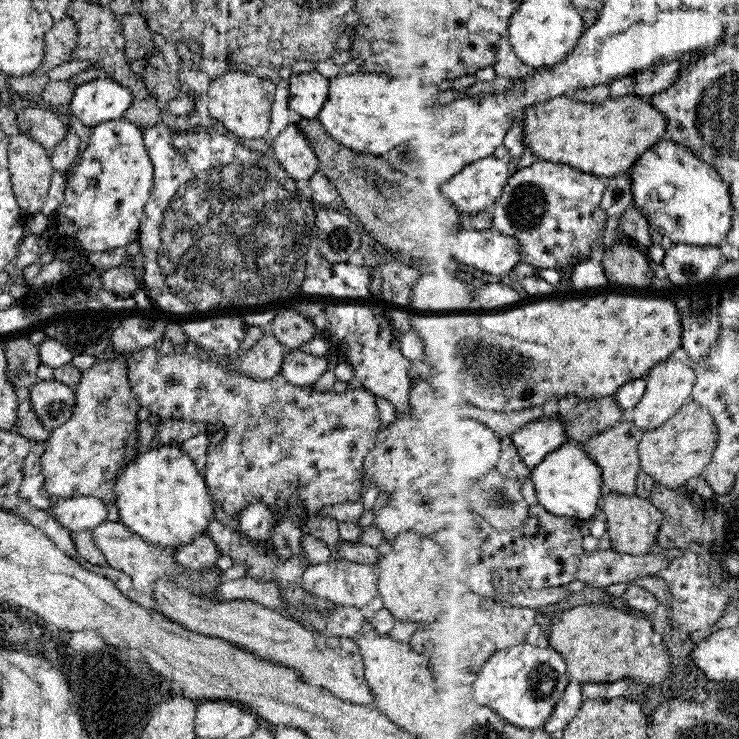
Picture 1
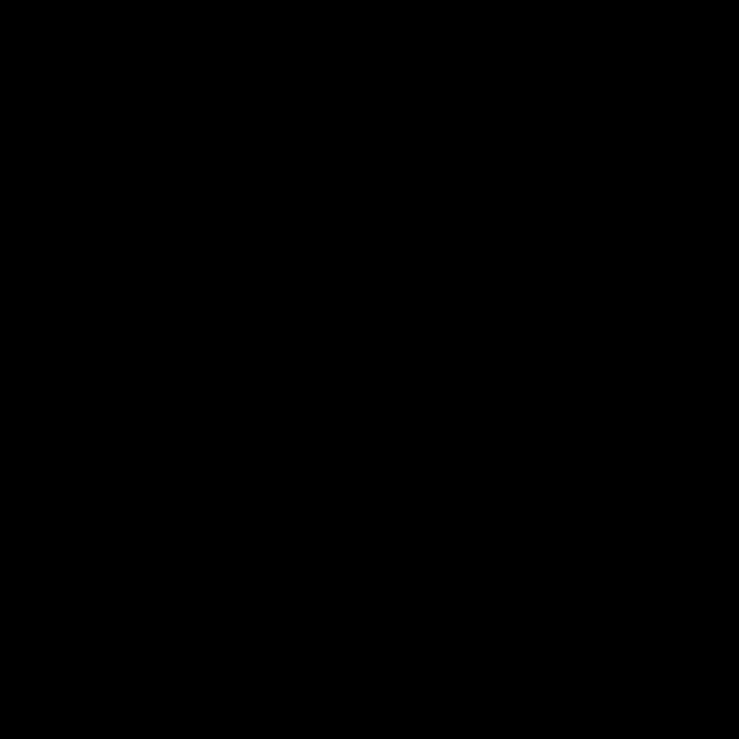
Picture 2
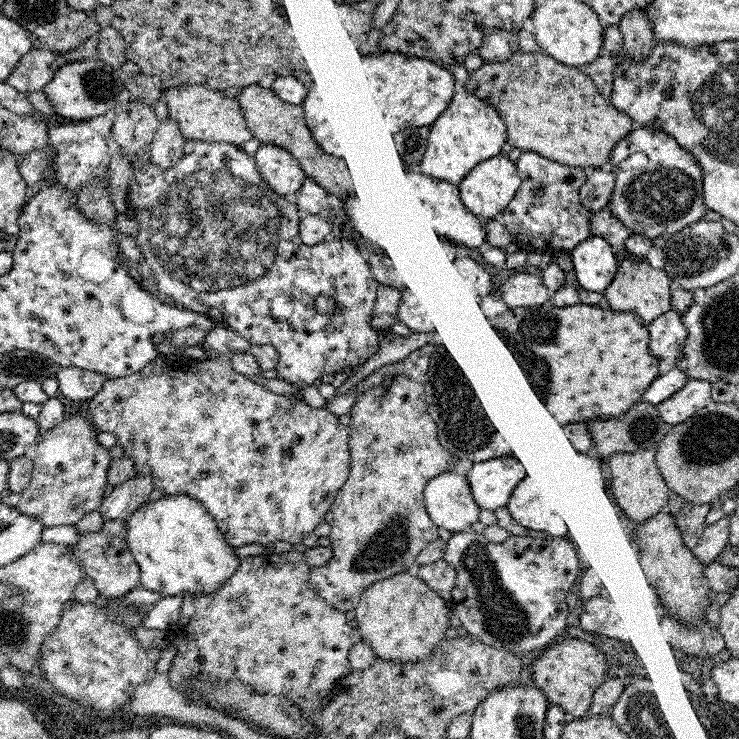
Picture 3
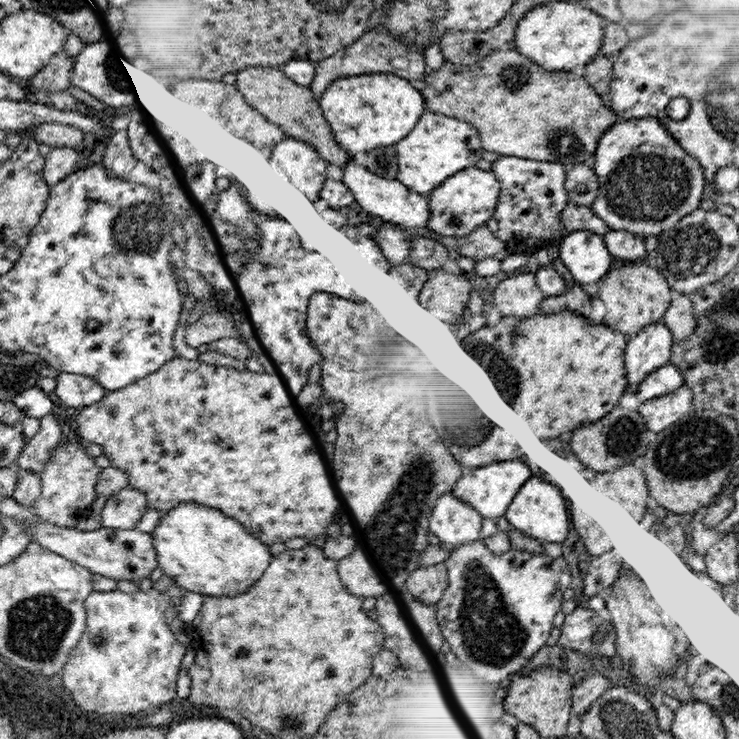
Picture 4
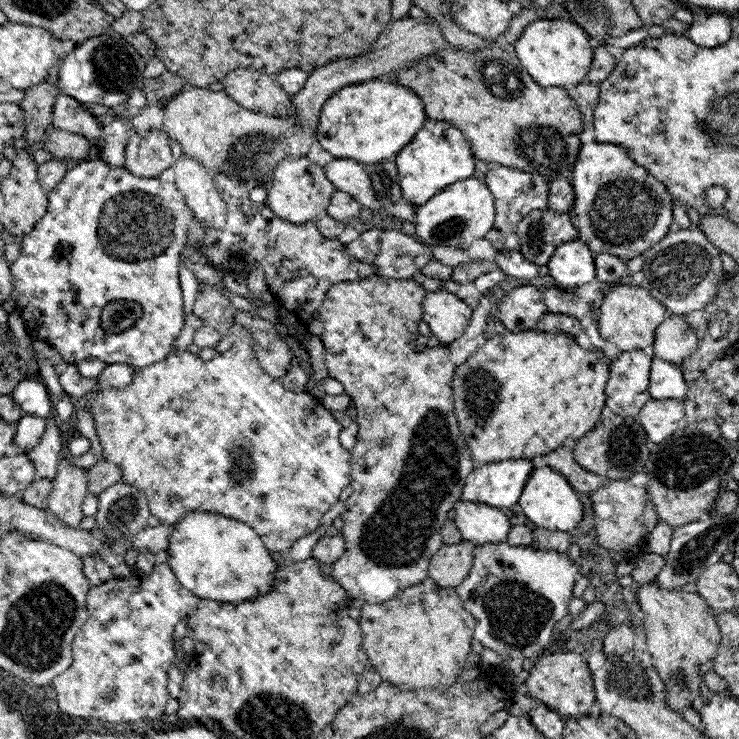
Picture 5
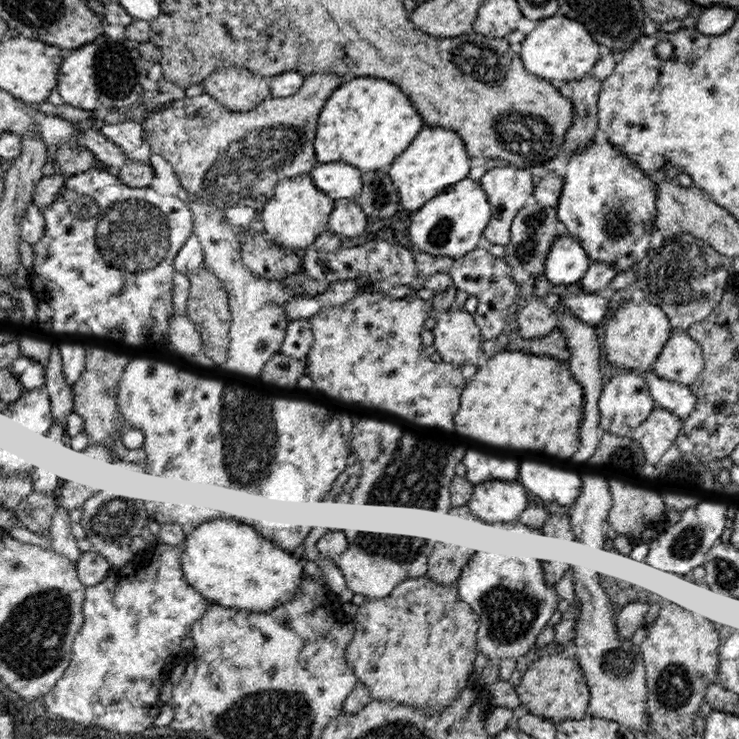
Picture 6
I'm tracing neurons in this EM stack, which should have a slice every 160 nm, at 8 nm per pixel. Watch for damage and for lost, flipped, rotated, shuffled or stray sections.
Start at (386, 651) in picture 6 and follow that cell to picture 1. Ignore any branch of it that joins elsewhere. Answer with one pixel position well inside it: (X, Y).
(412, 576)

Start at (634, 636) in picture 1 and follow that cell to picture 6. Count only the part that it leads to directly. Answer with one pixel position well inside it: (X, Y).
(553, 687)

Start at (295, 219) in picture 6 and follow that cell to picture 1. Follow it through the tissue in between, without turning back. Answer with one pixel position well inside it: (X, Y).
(292, 149)

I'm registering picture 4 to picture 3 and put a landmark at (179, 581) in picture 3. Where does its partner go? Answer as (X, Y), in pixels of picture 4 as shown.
(200, 574)

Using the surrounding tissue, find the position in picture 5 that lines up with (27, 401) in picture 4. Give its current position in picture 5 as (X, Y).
(35, 390)

